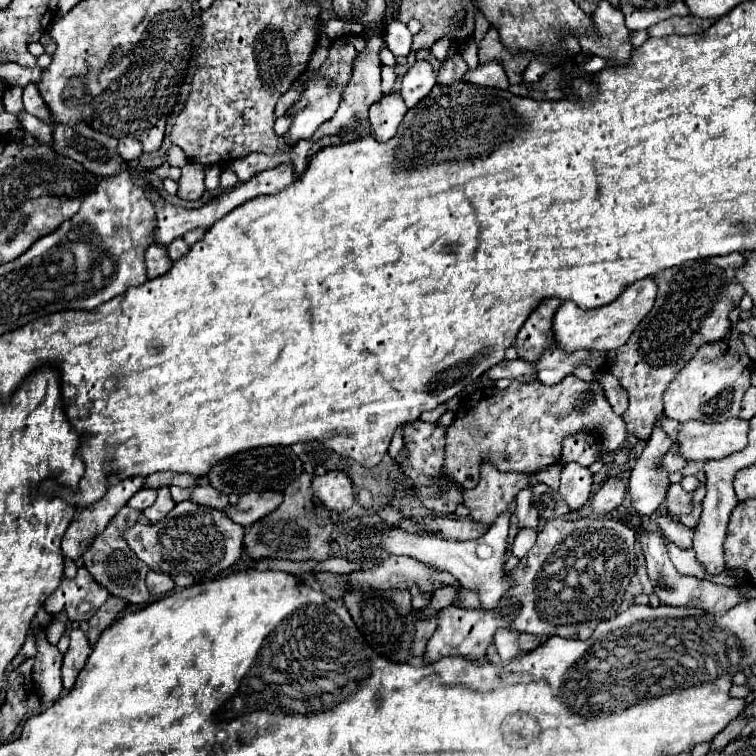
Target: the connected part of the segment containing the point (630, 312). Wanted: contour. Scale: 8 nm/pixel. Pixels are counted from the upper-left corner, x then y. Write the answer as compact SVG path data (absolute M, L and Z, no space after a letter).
M642 279L636 281L634 285L630 285L622 297L618 297L616 301L612 301L610 305L604 305L602 309L590 309L584 311L580 309L574 301L564 301L552 319L552 337L554 337L554 345L566 353L576 353L576 351L614 351L618 347L622 347L630 333L634 331L634 327L642 321L642 317L646 317L646 313L650 313L652 305L654 305L654 297L656 297L656 287L654 281Z

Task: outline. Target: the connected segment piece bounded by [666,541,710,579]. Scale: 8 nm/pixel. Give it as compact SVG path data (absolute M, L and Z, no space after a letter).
M672 541L666 543L668 545L668 555L674 563L674 567L680 571L680 573L686 573L686 575L694 575L694 577L700 577L700 579L710 579L710 575L706 575L702 571L702 567L698 565L696 557L692 551L686 551L686 549L680 549L676 547Z

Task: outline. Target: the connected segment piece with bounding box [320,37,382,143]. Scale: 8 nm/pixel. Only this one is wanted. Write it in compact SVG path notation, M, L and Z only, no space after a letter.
M366 37L366 41L368 41L368 47L358 55L358 59L354 63L352 79L350 79L350 83L344 89L342 103L340 103L336 115L330 121L326 121L322 125L322 129L320 129L320 137L322 139L326 135L328 137L340 135L344 139L344 143L350 143L354 139L368 137L368 133L370 133L368 109L370 109L372 103L376 103L378 99L382 99L382 91L380 91L380 57L378 57L378 51L382 49L382 39L380 37Z

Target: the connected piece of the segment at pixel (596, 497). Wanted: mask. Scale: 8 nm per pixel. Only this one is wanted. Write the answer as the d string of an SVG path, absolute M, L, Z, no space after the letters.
M612 477L612 479L608 479L608 481L590 497L590 511L596 513L596 515L606 515L606 513L614 511L614 509L622 503L624 495L626 495L626 485L624 485L620 479Z

